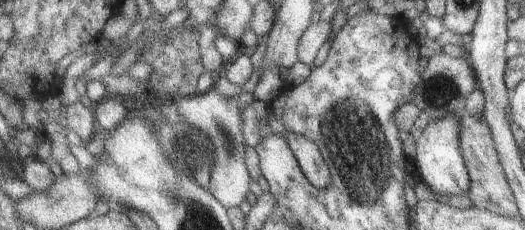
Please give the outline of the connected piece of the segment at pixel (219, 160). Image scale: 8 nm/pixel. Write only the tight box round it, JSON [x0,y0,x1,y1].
[177,88,251,208]

